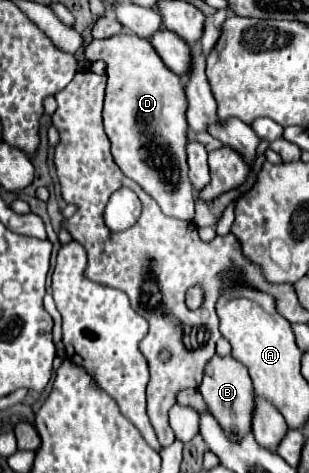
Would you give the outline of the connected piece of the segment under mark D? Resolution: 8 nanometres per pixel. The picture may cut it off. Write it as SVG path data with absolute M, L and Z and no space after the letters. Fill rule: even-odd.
M118 34L106 40L92 40L84 48L88 62L104 60L108 86L104 100L104 128L112 142L112 156L124 176L134 180L152 196L164 214L192 222L194 192L188 184L186 164L186 96L180 76L160 64L152 44L136 34ZM166 156L166 158L158 158Z

